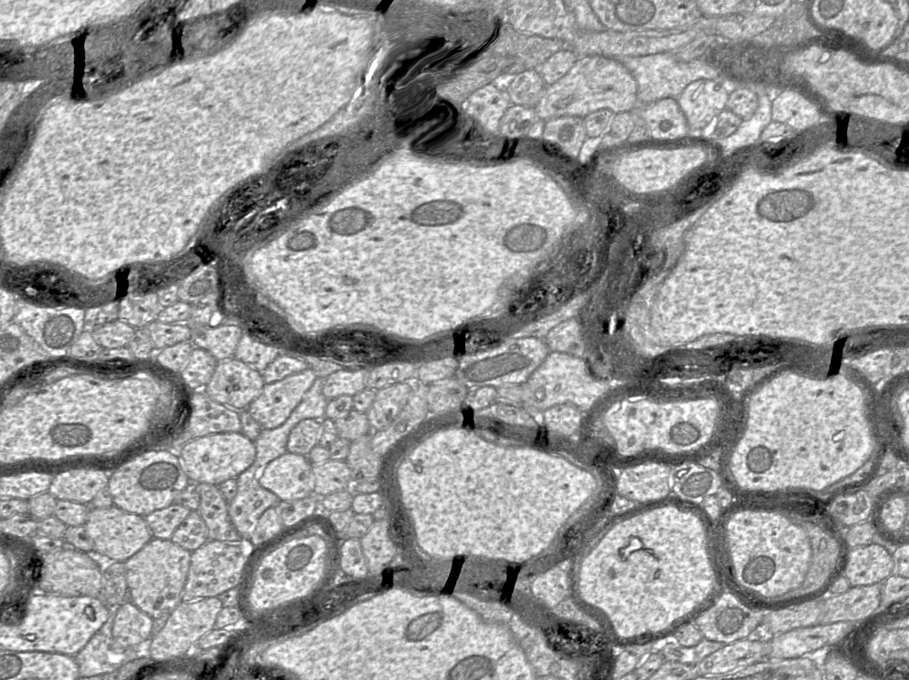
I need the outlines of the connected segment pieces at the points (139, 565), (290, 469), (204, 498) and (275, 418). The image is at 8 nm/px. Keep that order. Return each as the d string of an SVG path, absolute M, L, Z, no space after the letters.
M152 538L141 550L124 562L129 601L152 618L153 632L151 629L151 635L156 635L163 628L168 616L181 602L180 597L187 578L190 555L189 551L174 544L171 540Z
M286 452L267 464L259 483L261 487L275 494L279 501L289 502L304 499L310 495L324 498L327 495L347 489L351 470L346 461L328 460L323 464L311 464L307 456Z
M201 483L194 487L200 498L197 512L208 528L209 540L239 543L241 536L230 521L228 504L218 486Z
M307 368L280 381L265 384L247 410L262 429L277 428L288 419L316 378L314 371Z

